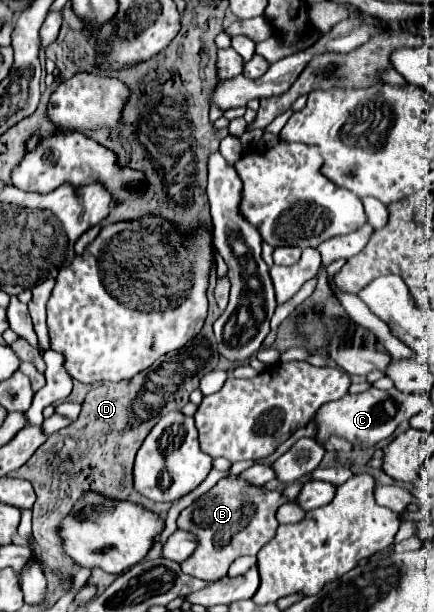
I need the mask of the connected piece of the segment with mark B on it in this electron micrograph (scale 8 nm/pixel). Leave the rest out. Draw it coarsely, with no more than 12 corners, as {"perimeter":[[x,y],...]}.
{"perimeter":[[220,479],[178,517],[182,571],[224,577],[276,535],[282,493]]}

